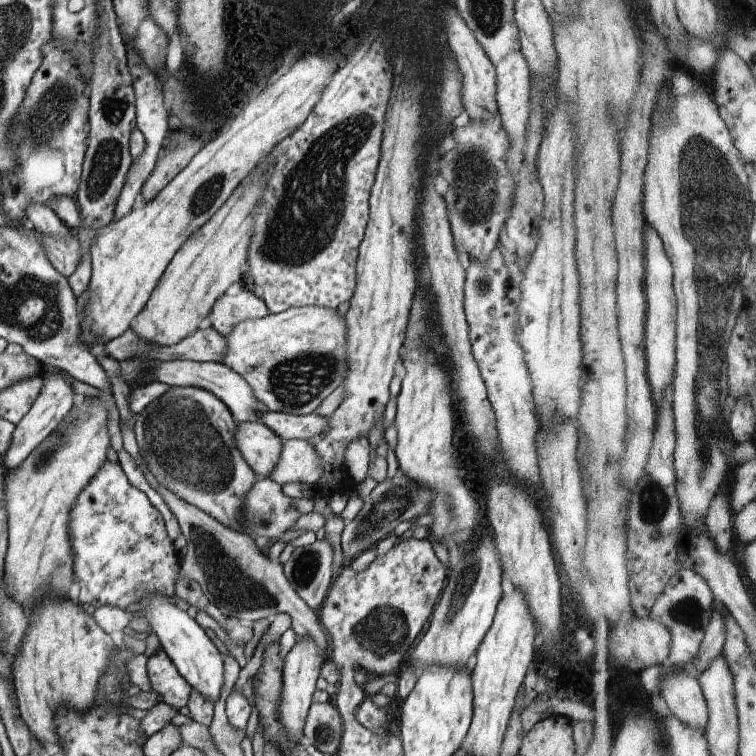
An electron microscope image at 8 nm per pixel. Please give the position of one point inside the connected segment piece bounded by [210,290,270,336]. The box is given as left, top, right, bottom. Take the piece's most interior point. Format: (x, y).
(229, 310)

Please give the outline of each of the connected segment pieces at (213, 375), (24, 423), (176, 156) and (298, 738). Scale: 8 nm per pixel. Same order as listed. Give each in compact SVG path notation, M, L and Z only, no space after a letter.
M178 359L156 361L151 367L156 382L161 382L170 386L194 386L212 392L214 396L218 396L218 398L228 406L229 412L232 414L236 423L262 423L262 416L268 412L268 408L254 396L254 388L250 388L248 382L246 382L240 374L234 372L232 368L228 368L226 364L212 361L198 362Z
M64 371L57 373L48 373L42 376L44 381L44 386L38 398L34 400L34 404L28 410L28 414L23 416L18 424L15 424L16 430L12 434L12 444L10 448L6 450L6 454L2 457L4 467L6 470L11 471L15 469L19 464L22 464L26 460L27 456L30 456L30 452L42 444L56 428L58 424L66 418L70 409L74 406L77 398L72 390L72 384L68 380L68 377L64 376Z
M178 132L164 156L158 160L154 172L150 173L150 178L146 179L146 184L142 188L142 206L148 204L152 198L156 198L159 190L162 190L163 186L166 186L170 180L174 180L187 164L190 164L190 160L198 154L198 150L202 148L202 142L190 134L184 134L184 132Z
M304 635L296 640L294 646L285 656L282 677L282 698L280 698L280 722L286 730L286 736L293 744L301 742L303 739L303 728L305 720L312 704L312 694L317 689L317 680L321 677L320 669L324 661L328 659L327 653L323 652L312 636Z

